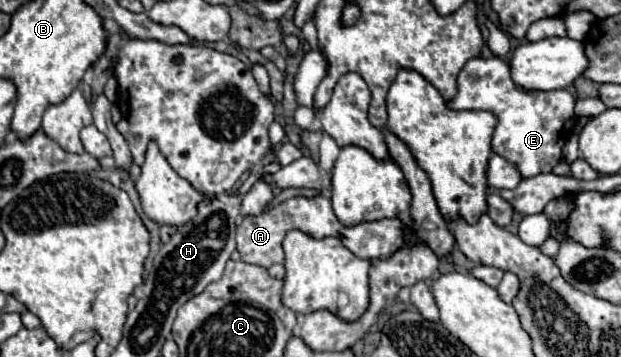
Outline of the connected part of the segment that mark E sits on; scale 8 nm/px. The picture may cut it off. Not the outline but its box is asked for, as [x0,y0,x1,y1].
[447,57,575,177]

